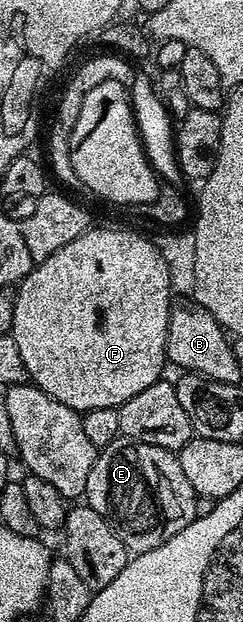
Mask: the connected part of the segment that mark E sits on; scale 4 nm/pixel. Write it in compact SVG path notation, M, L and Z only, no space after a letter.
M121 438L97 451L84 496L87 504L110 522L114 534L122 538L132 554L162 546L196 519L197 494L186 474L182 474L179 455L137 440Z

